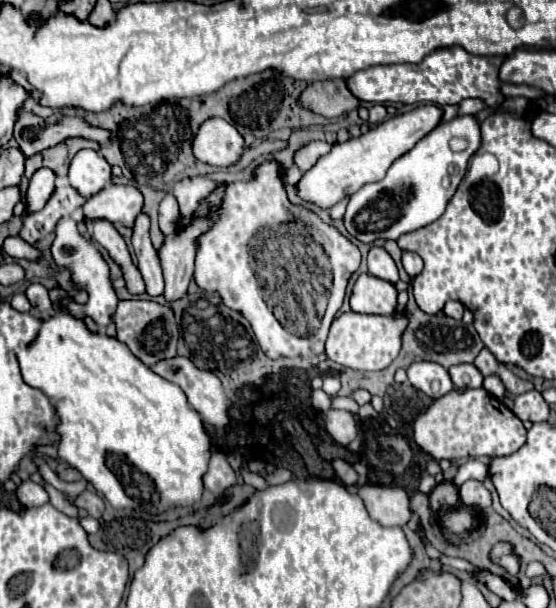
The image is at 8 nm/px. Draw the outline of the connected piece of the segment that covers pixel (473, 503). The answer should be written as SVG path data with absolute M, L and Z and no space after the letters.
M468 480L458 490L460 490L462 504L468 506L468 508L472 508L472 510L476 510L476 512L484 512L484 510L488 510L492 506L490 492L478 480Z

